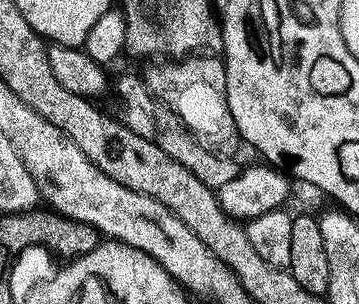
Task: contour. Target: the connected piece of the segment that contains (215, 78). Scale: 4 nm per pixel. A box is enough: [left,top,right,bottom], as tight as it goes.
[144,55,243,158]

